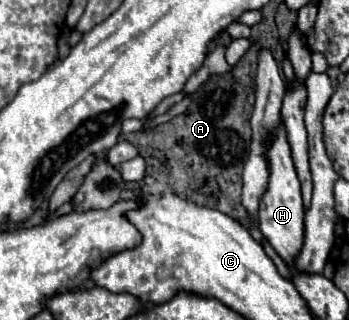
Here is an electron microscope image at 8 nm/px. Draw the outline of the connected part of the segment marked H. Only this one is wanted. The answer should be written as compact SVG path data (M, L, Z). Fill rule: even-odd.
M284 126L278 130L278 138L270 146L270 184L266 190L266 196L262 198L262 208L260 208L260 230L264 238L270 242L270 246L278 252L278 256L292 266L296 256L302 250L304 244L304 204L302 204L302 194L300 194L300 182L294 170L294 162L290 156L290 146L284 134Z

